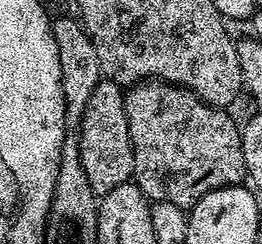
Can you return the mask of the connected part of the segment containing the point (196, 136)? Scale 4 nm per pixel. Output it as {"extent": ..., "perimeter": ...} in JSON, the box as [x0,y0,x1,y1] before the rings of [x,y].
{"extent":[125,79,246,209],"perimeter":[[[146,79],[125,91],[127,129],[133,146],[133,178],[138,189],[153,203],[168,201],[186,209],[196,205],[208,191],[236,187],[246,178],[241,144],[241,127],[233,124],[228,110],[204,103],[194,91],[166,83],[163,79]]]}

